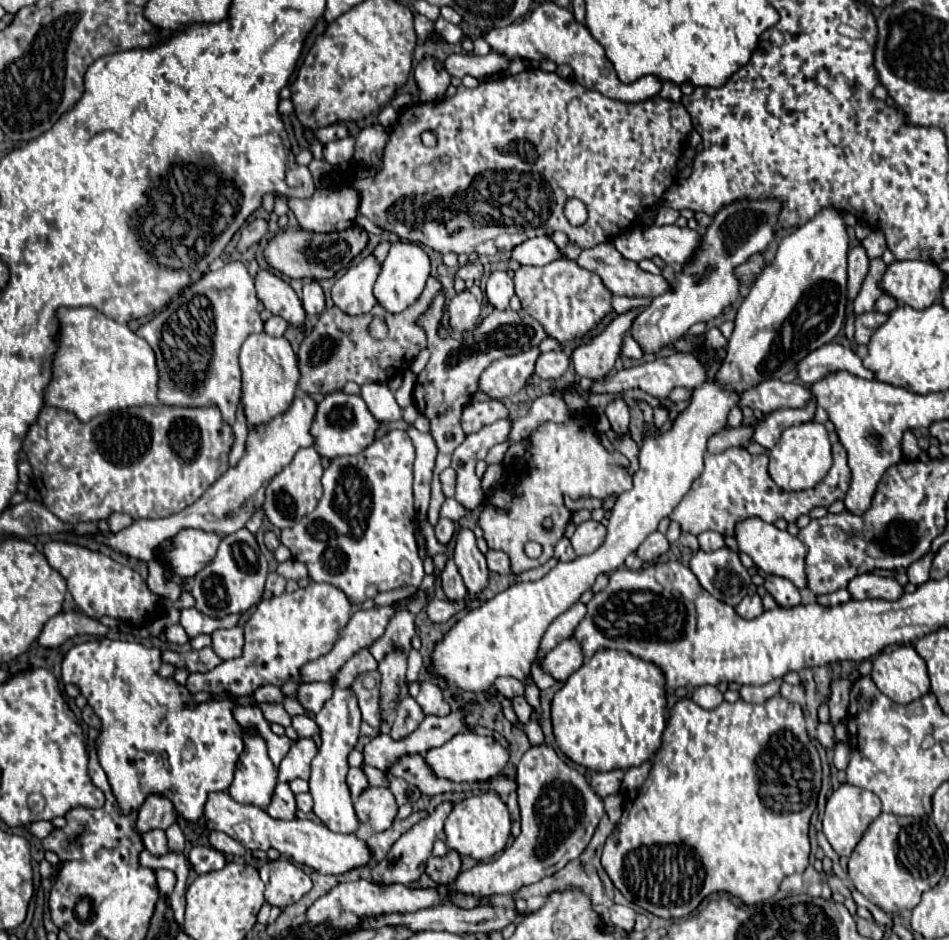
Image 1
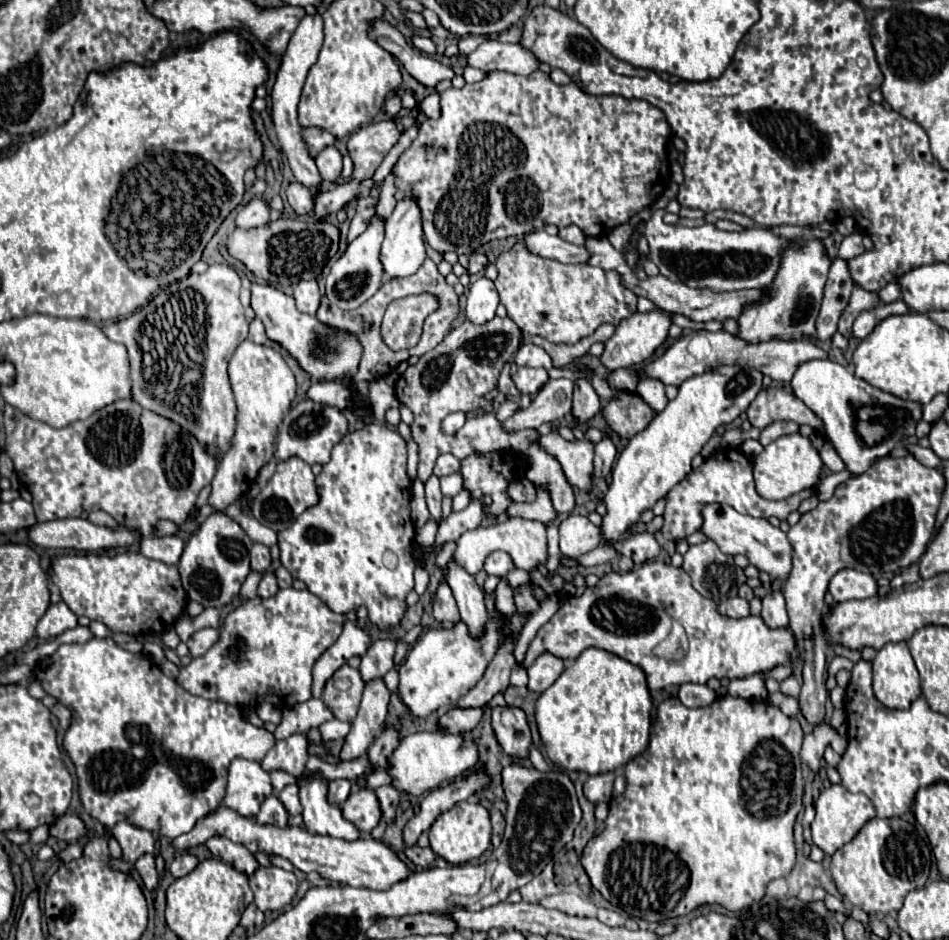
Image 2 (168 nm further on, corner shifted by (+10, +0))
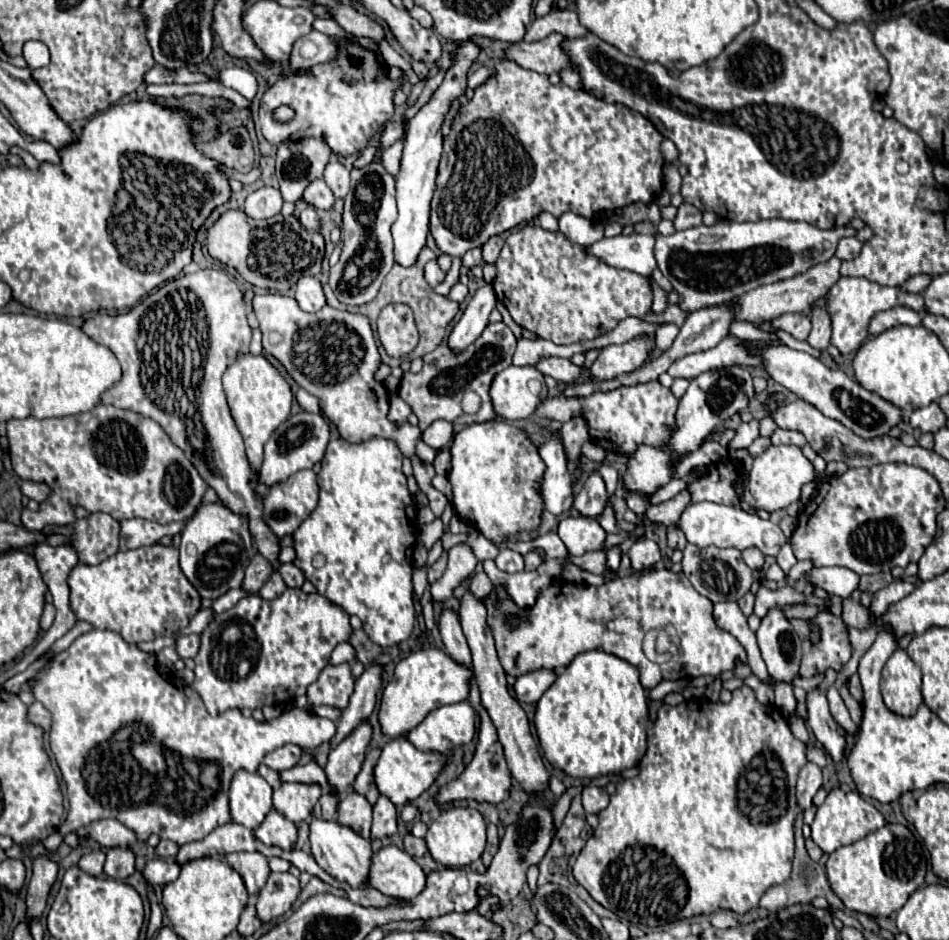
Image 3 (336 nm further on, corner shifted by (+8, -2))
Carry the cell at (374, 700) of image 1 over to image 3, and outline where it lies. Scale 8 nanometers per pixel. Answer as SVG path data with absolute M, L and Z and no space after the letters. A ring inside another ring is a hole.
M326 665L320 677L308 687L310 705L330 705L340 711L348 707L348 697L352 695L356 679L352 677L350 665Z

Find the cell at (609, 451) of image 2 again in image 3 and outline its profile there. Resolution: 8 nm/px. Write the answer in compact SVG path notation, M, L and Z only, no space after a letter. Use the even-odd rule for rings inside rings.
M592 471L584 489L574 497L574 509L586 517L598 517L606 505L606 485L598 471Z

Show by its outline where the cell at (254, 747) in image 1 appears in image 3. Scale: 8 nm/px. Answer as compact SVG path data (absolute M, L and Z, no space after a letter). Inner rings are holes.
M240 769L230 785L230 815L234 823L256 829L272 809L272 787L258 773Z

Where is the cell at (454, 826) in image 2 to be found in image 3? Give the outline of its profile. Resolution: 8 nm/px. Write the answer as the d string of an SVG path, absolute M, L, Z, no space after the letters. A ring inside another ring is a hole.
M450 807L438 815L428 827L426 845L436 863L444 867L464 867L480 859L486 847L486 823L478 809L472 807Z

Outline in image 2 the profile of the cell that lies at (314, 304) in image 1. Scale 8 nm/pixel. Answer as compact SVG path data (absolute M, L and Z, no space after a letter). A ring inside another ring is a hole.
M300 281L294 287L294 299L296 299L296 307L302 313L314 315L320 307L320 291L318 291L318 283L312 281Z

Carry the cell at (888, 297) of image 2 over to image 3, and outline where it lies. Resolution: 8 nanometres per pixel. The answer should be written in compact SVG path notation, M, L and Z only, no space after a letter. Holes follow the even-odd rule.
M916 275L916 277L910 277L908 281L904 281L900 285L900 289L906 293L922 293L928 287L928 283L930 283L928 275Z

